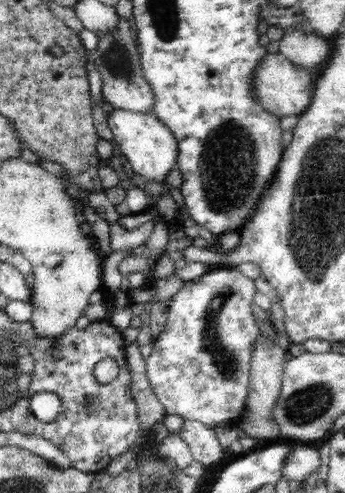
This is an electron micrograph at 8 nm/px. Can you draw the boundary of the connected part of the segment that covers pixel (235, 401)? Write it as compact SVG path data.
M226 265L212 268L207 274L202 275L202 280L198 284L190 281L183 286L169 301L168 318L162 332L153 344L153 351L146 361L146 371L148 371L148 381L152 385L152 391L158 397L158 400L164 404L167 414L178 414L185 420L197 420L206 426L238 426L241 422L242 414L247 410L247 396L249 390L250 362L252 362L253 343L256 338L260 338L260 326L256 322L256 317L252 313L252 299L256 294L256 285L254 280L246 278L236 268Z

